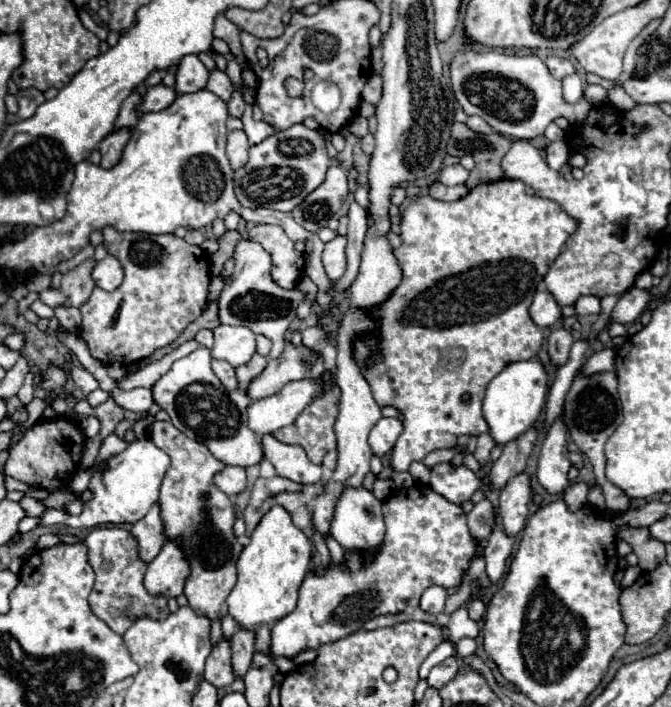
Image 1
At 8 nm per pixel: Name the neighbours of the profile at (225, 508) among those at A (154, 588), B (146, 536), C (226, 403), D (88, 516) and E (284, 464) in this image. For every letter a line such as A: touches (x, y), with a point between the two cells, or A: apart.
A: touches (184, 559)
B: touches (162, 521)
C: touches (198, 441)
D: touches (166, 470)
E: apart

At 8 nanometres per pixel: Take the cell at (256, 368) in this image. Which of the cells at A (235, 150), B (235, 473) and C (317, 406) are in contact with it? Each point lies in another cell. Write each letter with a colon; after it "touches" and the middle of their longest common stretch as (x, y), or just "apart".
A: apart
B: apart
C: apart

